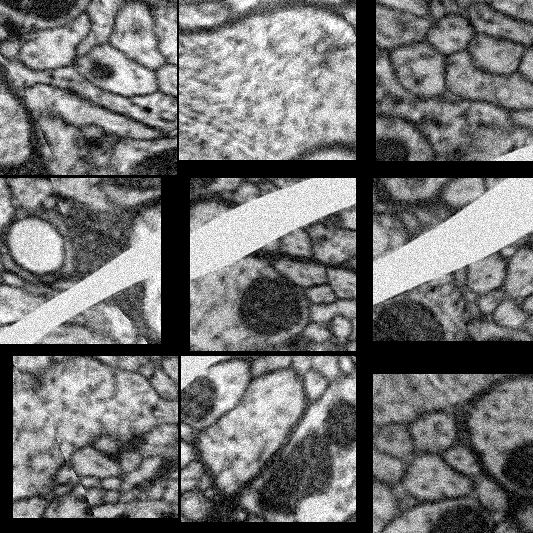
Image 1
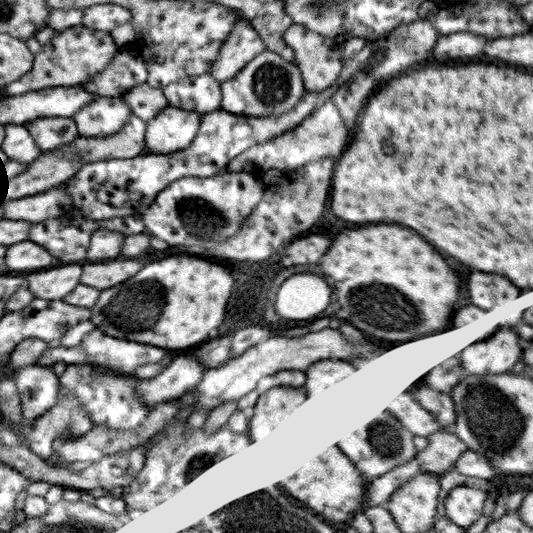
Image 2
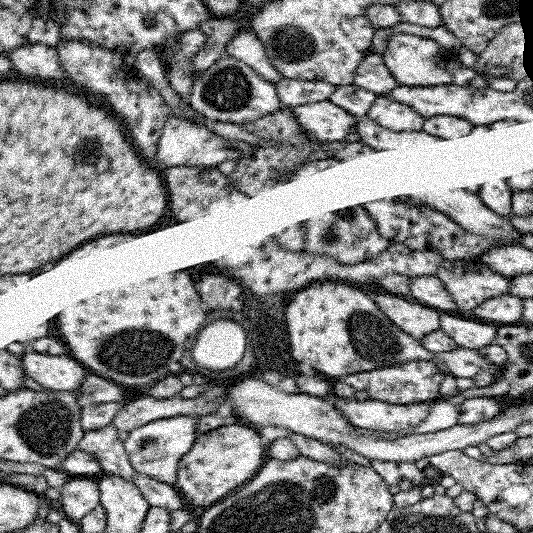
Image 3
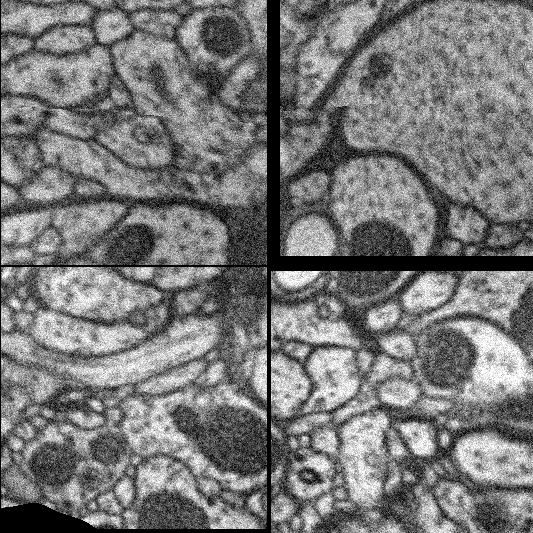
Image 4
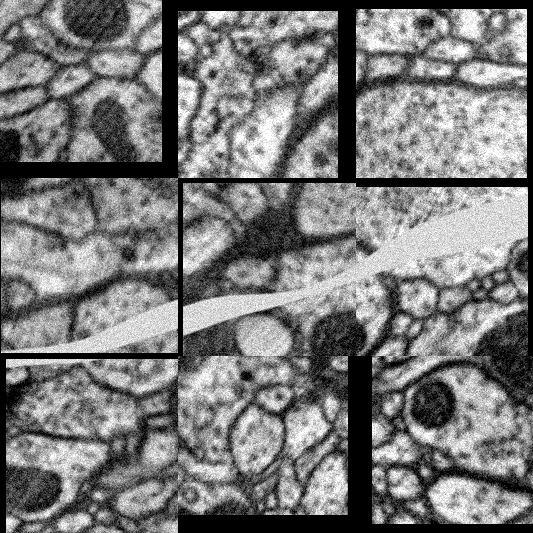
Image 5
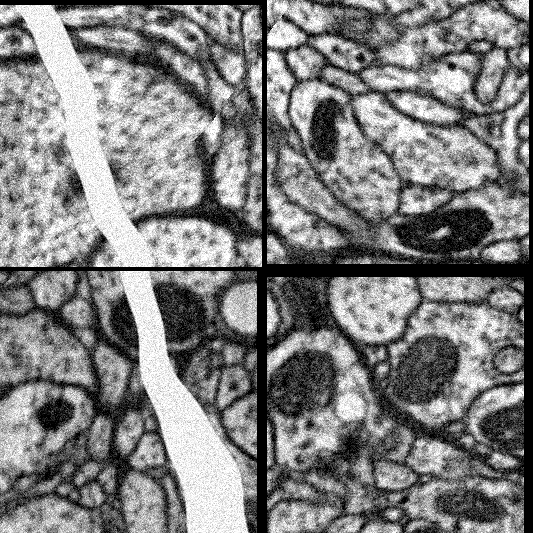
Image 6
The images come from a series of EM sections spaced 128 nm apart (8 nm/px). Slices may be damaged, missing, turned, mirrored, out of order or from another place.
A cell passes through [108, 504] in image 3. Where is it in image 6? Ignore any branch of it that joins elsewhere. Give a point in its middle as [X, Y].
[144, 503]

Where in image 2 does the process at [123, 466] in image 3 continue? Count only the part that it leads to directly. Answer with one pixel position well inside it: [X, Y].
[443, 448]

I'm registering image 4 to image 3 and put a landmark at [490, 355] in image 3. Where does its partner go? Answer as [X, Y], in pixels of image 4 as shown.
[6, 253]

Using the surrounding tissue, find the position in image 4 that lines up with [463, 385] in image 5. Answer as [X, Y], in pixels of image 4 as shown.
[480, 344]

